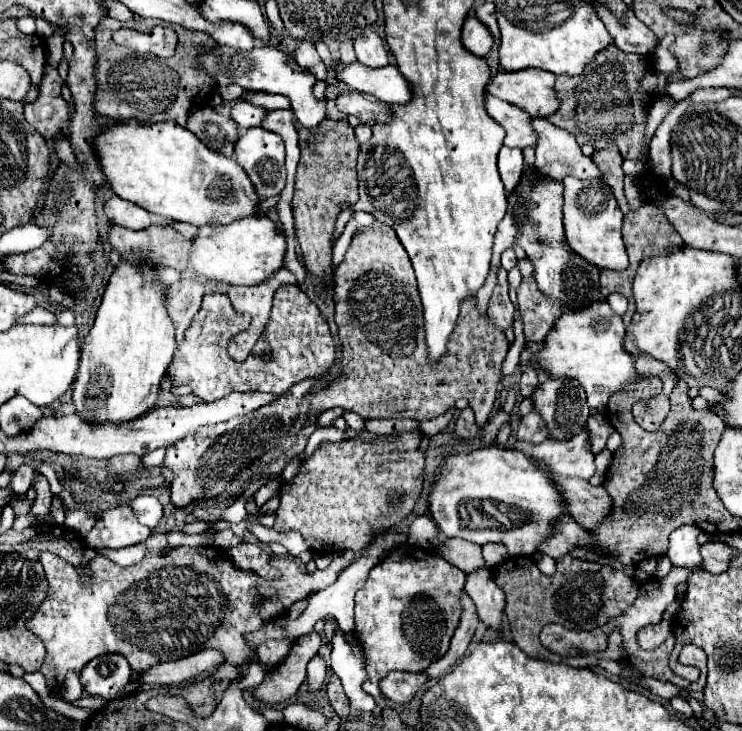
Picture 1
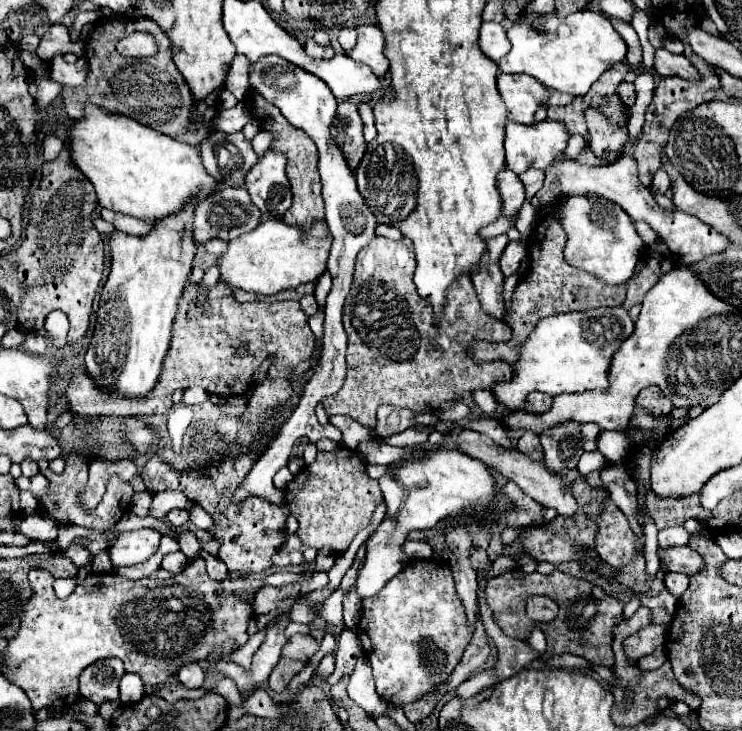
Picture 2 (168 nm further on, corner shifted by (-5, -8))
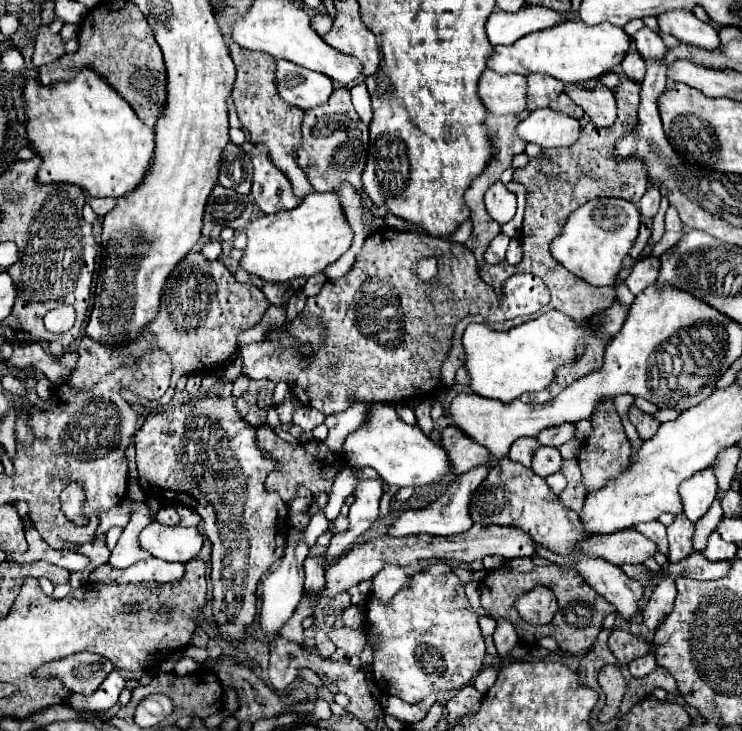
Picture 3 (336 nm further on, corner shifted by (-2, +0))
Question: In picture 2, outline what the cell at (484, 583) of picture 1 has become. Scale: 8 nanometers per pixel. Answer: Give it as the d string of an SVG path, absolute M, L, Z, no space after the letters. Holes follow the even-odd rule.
M535 627L530 637L527 639L529 645L532 649L538 651L539 653L544 653L546 651L547 642L544 633L538 628Z

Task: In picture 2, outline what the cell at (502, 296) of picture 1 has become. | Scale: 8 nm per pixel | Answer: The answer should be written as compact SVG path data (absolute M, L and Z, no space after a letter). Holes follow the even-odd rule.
M506 235L488 239L486 251L482 253L478 267L472 273L472 281L476 287L478 299L482 303L482 309L496 319L504 319L504 299L502 299L504 275L498 267L498 259L500 259L506 243L508 243Z

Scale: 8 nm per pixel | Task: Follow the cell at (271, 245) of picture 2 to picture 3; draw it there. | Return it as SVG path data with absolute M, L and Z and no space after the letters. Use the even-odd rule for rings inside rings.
M311 193L301 201L299 207L291 211L263 215L251 221L245 233L247 247L239 267L271 283L283 283L301 275L311 277L323 273L325 267L337 261L353 241L353 231L341 213L337 197L331 193Z

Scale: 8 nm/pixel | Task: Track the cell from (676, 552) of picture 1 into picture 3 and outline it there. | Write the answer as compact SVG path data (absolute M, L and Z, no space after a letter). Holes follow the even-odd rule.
M659 553L655 557L655 561L661 565L663 573L659 577L659 585L653 591L653 597L649 601L649 609L645 609L643 613L643 621L649 627L649 631L655 631L655 627L661 623L661 617L665 617L665 613L669 613L669 609L673 609L673 601L677 595L677 585L673 581L673 577L667 573L667 557L663 553Z

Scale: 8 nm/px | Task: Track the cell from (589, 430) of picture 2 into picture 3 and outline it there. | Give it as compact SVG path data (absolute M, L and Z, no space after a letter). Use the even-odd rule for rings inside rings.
M563 423L563 425L557 425L557 427L545 429L545 433L539 433L537 435L537 439L539 439L541 445L559 447L559 445L575 439L575 431L577 431L577 425L575 423Z

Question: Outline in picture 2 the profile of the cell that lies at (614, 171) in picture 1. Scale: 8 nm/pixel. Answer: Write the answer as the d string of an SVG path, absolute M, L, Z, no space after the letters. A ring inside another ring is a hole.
M588 107L586 123L590 133L590 147L598 157L614 157L628 141L628 129L624 123L612 123L606 115L592 107Z

